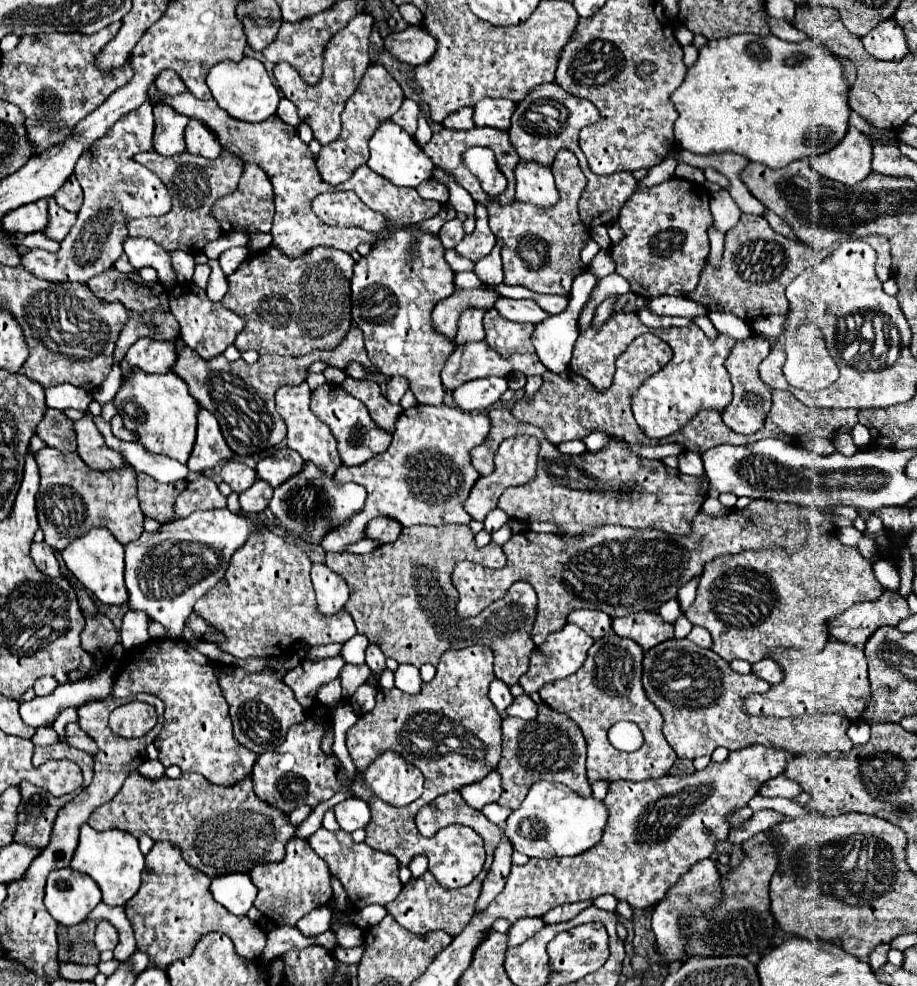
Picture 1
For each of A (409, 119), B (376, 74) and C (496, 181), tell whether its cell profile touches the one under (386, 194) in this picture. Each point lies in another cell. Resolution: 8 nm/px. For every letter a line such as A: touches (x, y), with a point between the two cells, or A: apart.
A: apart
B: touches (352, 175)
C: apart

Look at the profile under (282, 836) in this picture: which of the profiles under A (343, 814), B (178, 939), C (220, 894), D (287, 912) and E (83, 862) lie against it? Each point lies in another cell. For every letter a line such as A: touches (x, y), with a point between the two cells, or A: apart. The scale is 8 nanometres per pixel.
A: apart
B: touches (183, 857)
C: touches (230, 873)
D: touches (273, 861)
E: touches (112, 829)

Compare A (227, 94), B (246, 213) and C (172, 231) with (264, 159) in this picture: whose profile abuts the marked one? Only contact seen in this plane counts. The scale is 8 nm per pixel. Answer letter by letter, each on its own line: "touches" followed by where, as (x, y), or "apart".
A: touches (239, 119)
B: touches (272, 188)
C: touches (234, 154)

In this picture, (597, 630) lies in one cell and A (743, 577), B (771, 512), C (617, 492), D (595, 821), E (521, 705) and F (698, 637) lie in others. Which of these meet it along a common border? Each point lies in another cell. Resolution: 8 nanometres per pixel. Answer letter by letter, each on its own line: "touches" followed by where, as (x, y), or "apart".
A: apart
B: touches (591, 609)
C: apart
D: apart
E: apart
F: apart

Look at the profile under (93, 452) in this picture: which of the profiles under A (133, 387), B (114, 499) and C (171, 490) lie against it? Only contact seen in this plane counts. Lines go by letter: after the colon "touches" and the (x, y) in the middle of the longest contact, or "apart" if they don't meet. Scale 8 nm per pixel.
A: apart
B: touches (97, 469)
C: apart

